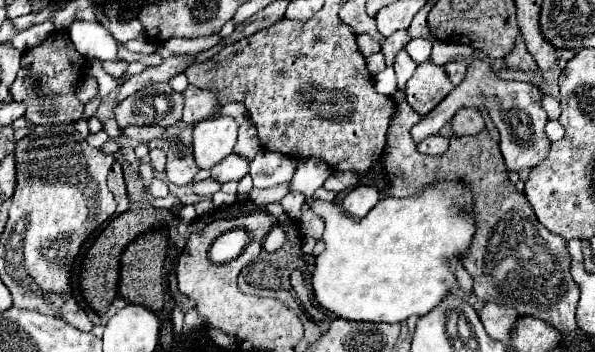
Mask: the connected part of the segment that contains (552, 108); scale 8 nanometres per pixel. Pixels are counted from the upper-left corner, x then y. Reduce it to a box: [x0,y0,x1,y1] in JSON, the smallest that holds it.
[541,95,561,119]

